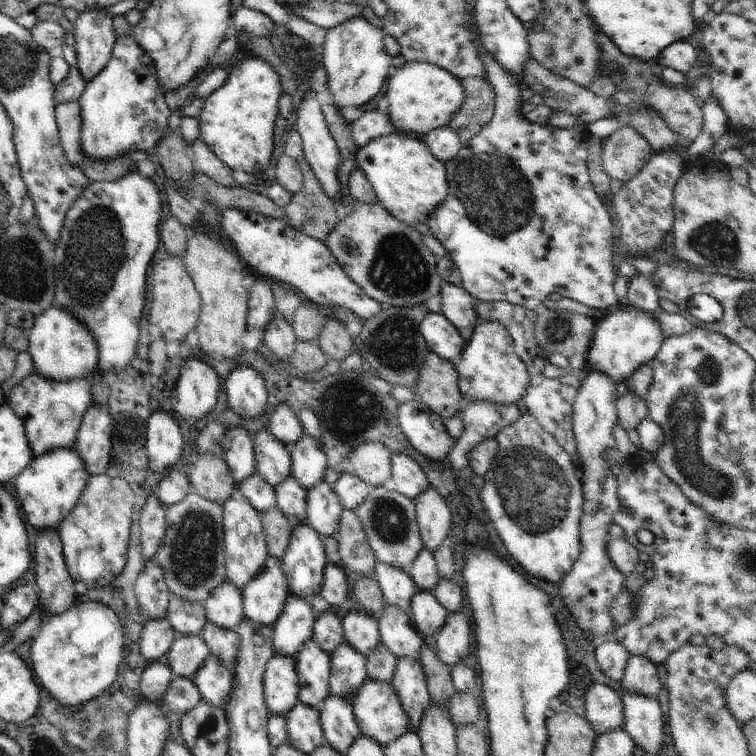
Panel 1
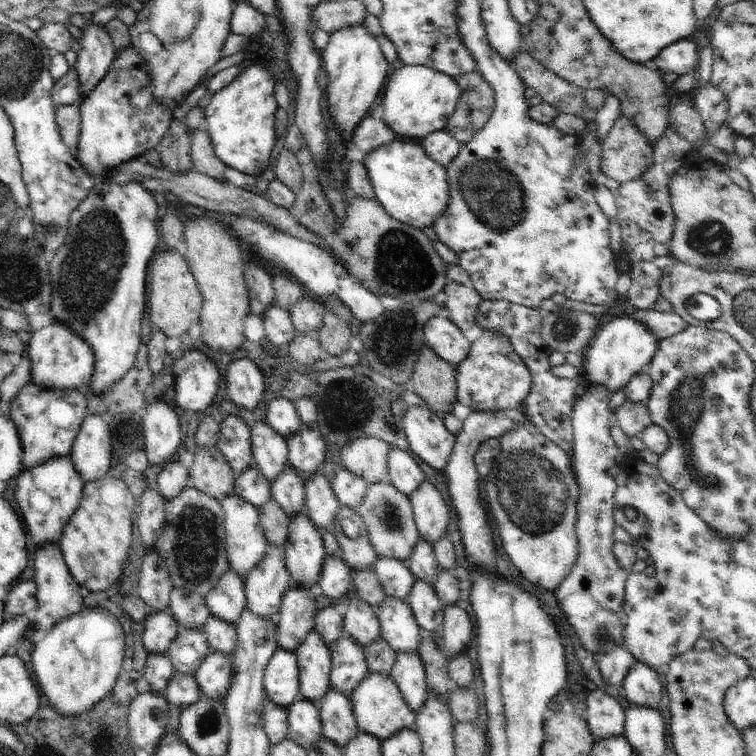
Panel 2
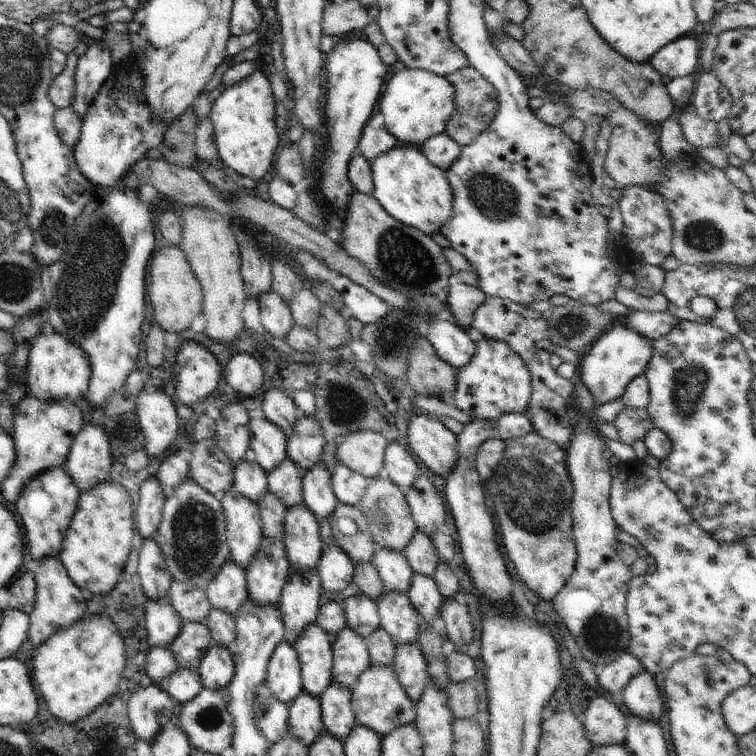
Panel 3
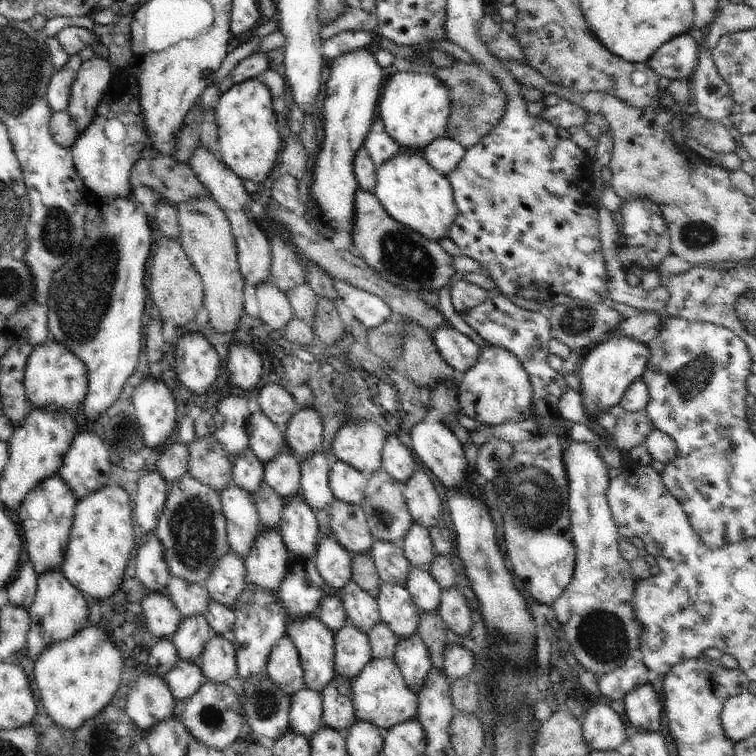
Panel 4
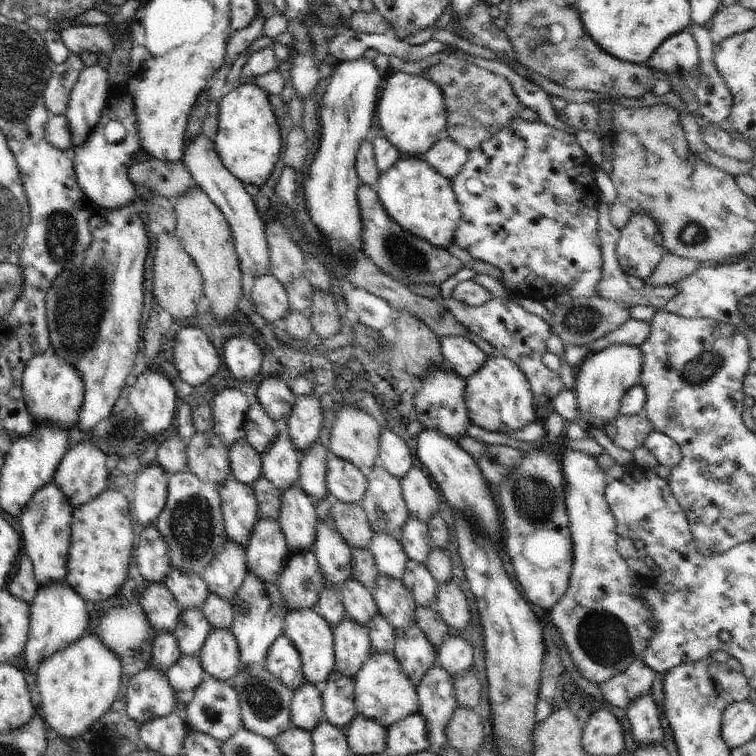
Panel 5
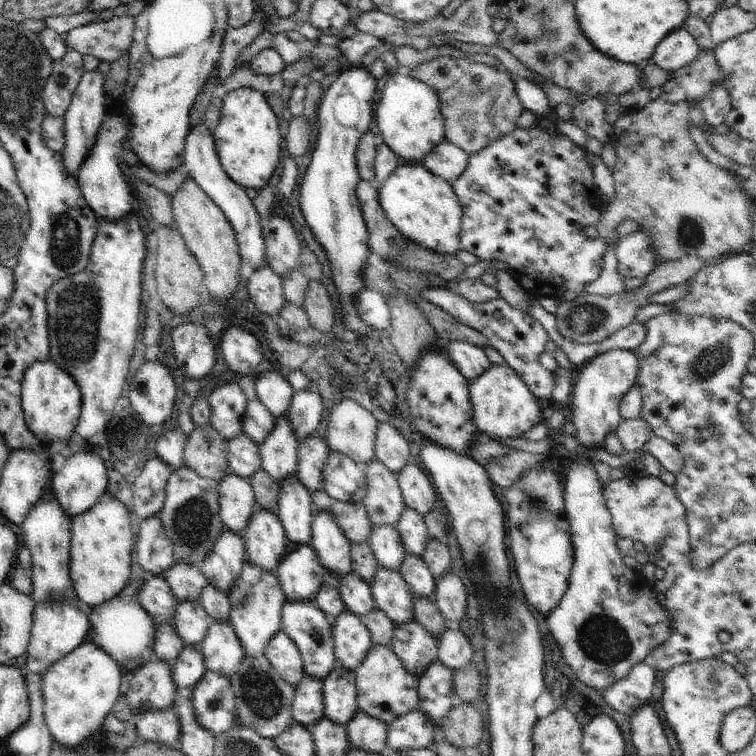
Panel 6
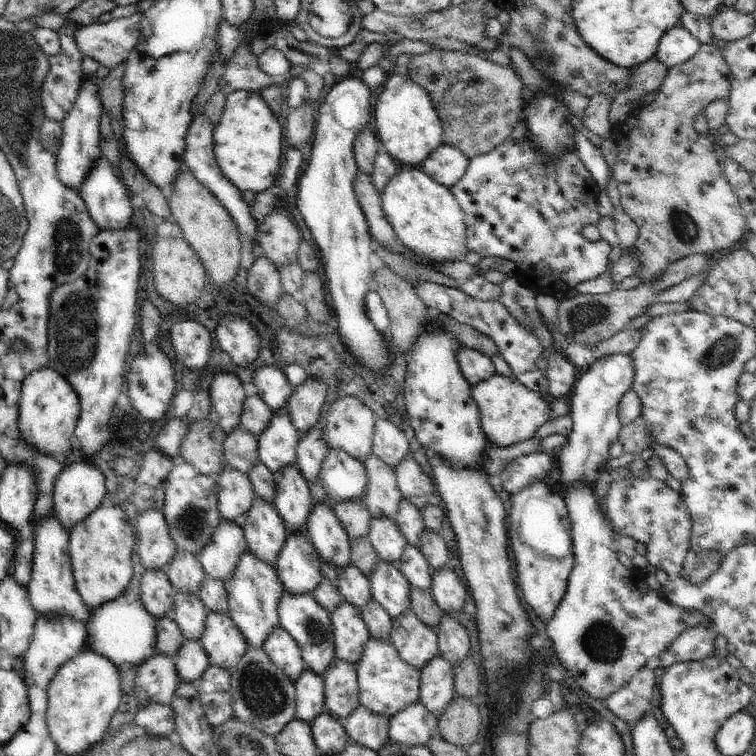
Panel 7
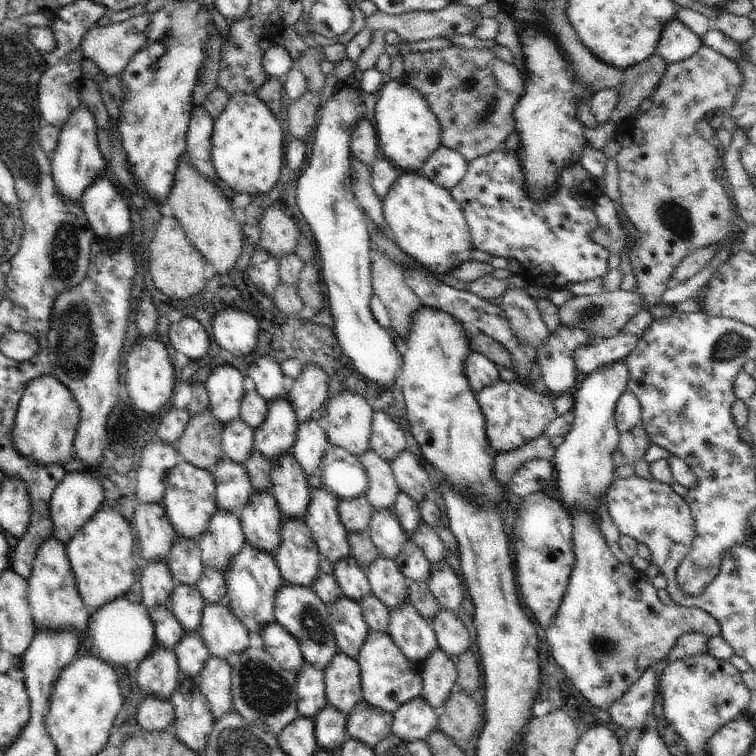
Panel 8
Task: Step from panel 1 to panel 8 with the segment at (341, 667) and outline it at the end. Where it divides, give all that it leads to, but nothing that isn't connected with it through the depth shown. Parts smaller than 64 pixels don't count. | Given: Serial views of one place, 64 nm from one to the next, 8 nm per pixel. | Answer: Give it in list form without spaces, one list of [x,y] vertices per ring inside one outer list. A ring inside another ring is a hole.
[[[343,595],[330,605],[329,611],[338,651],[356,659],[371,630],[364,620],[361,604]]]

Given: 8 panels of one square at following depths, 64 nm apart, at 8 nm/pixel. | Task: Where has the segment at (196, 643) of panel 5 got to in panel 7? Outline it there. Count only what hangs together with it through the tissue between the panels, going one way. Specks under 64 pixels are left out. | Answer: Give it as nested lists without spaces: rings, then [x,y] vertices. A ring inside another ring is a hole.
[[[177,592],[175,606],[170,613],[170,617],[180,626],[185,639],[202,638],[204,626],[206,626],[206,616],[209,608],[197,594],[190,592]]]

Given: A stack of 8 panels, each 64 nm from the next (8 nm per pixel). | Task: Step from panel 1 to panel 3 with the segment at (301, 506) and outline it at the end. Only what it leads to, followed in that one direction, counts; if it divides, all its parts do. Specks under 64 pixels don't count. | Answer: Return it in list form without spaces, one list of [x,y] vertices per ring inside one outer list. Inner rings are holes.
[[[287,456],[274,471],[267,474],[272,492],[288,510],[303,504],[303,478],[299,467]]]

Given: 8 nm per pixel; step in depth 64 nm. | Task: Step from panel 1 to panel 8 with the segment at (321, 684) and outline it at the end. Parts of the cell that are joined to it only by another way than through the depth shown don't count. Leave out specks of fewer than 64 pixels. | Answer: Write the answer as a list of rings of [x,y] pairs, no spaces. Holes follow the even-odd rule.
[[[284,581],[274,606],[274,620],[299,642],[304,660],[324,670],[338,652],[337,640],[330,622],[330,606],[318,598],[312,586],[290,586]]]

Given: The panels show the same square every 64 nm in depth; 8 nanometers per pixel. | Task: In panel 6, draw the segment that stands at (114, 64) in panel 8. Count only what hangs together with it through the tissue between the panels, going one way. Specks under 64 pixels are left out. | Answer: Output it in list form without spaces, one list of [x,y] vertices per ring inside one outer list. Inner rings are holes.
[[[136,15],[90,22],[70,30],[65,43],[82,55],[92,55],[102,62],[114,64],[131,49],[135,24]]]

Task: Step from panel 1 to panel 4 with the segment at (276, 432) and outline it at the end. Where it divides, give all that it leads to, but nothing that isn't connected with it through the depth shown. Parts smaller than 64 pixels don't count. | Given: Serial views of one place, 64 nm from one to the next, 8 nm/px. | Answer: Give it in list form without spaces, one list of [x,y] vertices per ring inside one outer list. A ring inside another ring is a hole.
[[[276,381],[260,390],[259,394],[261,412],[283,429],[289,424],[291,417],[301,410],[291,394]]]

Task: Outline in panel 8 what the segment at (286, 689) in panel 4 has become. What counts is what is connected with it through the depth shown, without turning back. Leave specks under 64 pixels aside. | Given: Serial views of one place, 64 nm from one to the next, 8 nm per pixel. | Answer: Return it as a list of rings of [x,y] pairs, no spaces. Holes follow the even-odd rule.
[[[278,622],[266,624],[260,632],[264,650],[276,658],[284,670],[290,670],[294,674],[300,672],[304,657],[300,650],[299,642]]]

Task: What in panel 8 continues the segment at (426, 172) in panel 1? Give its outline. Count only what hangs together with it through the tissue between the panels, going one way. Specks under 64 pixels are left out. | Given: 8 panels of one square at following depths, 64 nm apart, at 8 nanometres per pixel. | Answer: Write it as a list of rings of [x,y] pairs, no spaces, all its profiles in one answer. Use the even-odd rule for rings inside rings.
[[[401,172],[388,194],[381,199],[384,222],[390,236],[410,258],[436,276],[448,276],[474,256],[472,236],[464,212],[449,190],[419,172]]]

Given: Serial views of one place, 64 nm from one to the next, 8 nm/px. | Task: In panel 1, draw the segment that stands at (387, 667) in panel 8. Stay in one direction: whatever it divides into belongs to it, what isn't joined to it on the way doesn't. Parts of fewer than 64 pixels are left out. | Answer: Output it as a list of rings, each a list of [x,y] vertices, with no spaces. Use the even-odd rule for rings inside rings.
[[[367,679],[362,688],[358,690],[358,694],[351,700],[351,703],[361,734],[376,740],[381,746],[390,744],[392,740],[396,740],[402,734],[412,730],[410,716],[402,708],[402,702],[400,702],[391,682]]]

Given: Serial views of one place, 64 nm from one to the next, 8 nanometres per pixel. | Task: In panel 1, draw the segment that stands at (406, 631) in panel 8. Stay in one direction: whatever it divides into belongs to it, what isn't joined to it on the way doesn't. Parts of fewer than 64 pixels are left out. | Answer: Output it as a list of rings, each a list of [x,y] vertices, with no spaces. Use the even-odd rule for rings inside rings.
[[[400,658],[391,683],[402,702],[402,708],[410,716],[412,730],[416,731],[424,712],[432,704],[422,664],[412,658]]]

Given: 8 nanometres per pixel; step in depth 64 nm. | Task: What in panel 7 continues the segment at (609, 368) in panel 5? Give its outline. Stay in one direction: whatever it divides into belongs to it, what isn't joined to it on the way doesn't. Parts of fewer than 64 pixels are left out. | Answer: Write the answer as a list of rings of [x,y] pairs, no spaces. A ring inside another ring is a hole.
[[[613,354],[600,358],[577,378],[569,396],[573,428],[567,436],[566,444],[554,454],[559,461],[560,482],[565,490],[578,480],[594,487],[598,480],[597,474],[602,470],[610,471],[607,465],[610,445],[619,441],[619,432],[622,430],[618,420],[618,404],[623,394],[632,389],[632,382],[634,362],[629,354]]]

